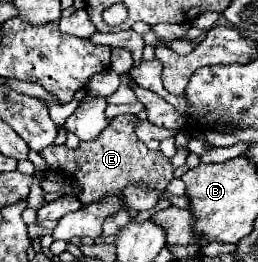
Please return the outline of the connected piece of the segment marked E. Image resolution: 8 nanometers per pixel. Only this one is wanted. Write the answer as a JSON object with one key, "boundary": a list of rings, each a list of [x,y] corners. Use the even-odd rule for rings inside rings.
{"boundary":[[[122,114],[110,120],[110,124],[106,126],[104,132],[100,132],[98,138],[90,140],[90,142],[80,142],[80,146],[76,150],[70,150],[66,144],[62,146],[48,146],[40,152],[40,156],[44,158],[44,162],[48,164],[50,170],[54,172],[62,172],[68,174],[68,178],[72,178],[74,182],[80,182],[80,202],[92,204],[96,200],[102,200],[108,194],[120,194],[124,190],[124,186],[128,186],[130,182],[146,182],[150,188],[156,190],[166,190],[166,186],[172,180],[172,164],[170,160],[162,154],[162,152],[152,152],[148,150],[148,146],[144,142],[140,142],[134,134],[134,114]]]}

